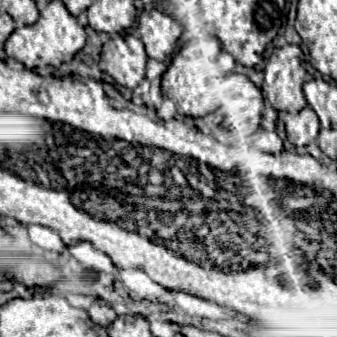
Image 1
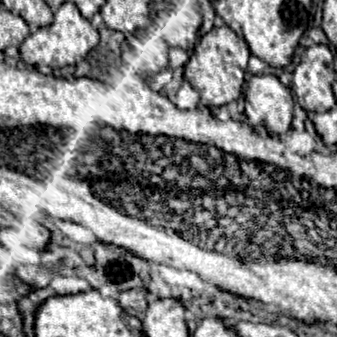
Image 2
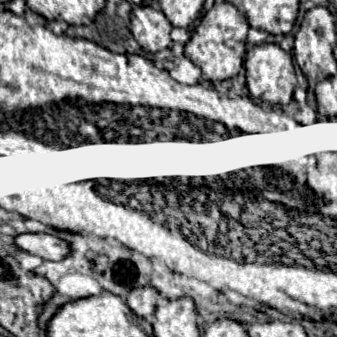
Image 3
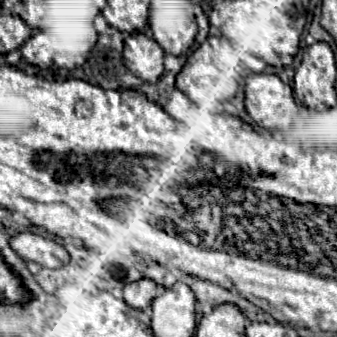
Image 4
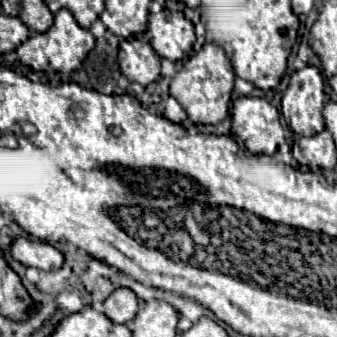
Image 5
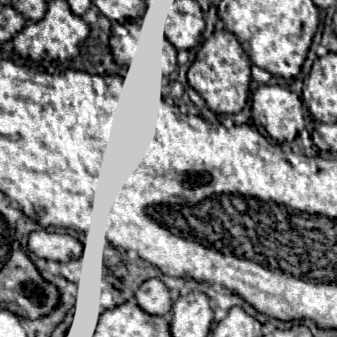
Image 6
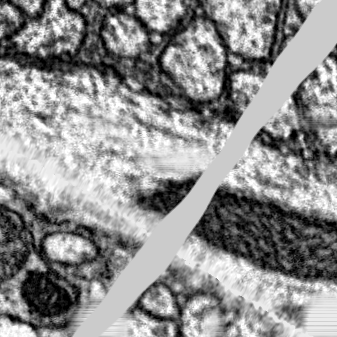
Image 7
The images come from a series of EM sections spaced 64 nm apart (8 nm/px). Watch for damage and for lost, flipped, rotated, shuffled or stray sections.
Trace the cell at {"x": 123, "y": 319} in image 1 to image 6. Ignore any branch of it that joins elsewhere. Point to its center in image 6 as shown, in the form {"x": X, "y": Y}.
{"x": 193, "y": 317}

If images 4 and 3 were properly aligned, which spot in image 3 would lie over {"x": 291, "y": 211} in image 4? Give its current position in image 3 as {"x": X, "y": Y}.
{"x": 295, "y": 218}

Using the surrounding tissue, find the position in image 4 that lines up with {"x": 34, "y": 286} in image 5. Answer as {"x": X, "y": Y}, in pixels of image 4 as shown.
{"x": 48, "y": 285}

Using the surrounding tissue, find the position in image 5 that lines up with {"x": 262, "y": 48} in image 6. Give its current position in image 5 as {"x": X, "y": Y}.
{"x": 245, "y": 59}

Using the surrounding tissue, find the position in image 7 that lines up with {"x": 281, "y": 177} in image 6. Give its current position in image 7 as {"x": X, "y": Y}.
{"x": 276, "y": 177}

